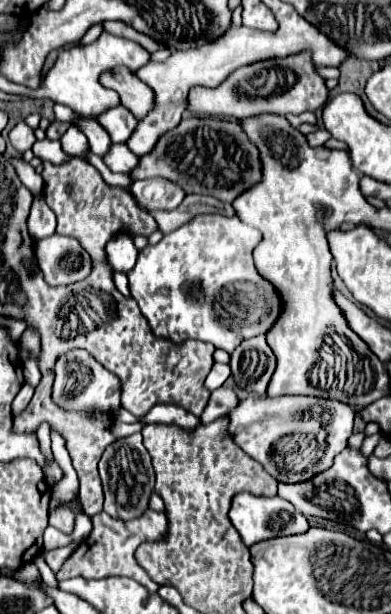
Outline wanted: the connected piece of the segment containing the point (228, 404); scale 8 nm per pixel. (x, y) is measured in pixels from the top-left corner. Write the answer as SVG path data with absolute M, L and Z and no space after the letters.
M220 387L220 389L212 391L210 401L208 401L204 413L200 415L200 419L202 419L202 423L210 423L210 421L218 419L220 415L228 415L234 409L234 405L238 405L236 393L232 389Z

